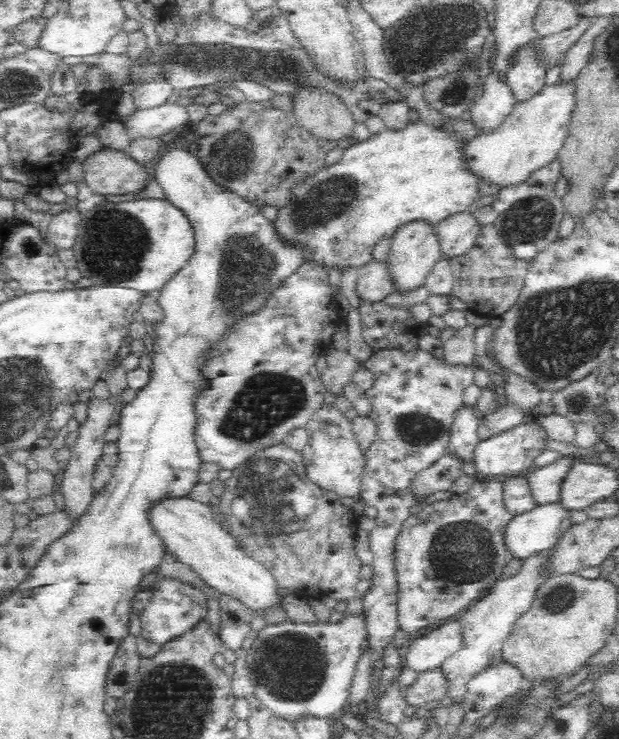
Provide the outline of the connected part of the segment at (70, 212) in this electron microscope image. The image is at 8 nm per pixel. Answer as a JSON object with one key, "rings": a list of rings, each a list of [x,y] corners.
{"rings":[[[70,207],[52,215],[50,224],[46,228],[46,239],[58,250],[73,249],[76,236],[79,232],[81,213],[78,208]]]}

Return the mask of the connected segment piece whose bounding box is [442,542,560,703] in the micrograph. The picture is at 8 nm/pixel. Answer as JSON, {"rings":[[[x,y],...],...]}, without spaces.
{"rings":[[[556,542],[547,549],[528,555],[520,562],[516,574],[496,579],[476,602],[456,615],[462,625],[463,640],[460,650],[442,664],[450,676],[451,694],[455,703],[461,703],[466,692],[466,684],[478,673],[486,671],[491,665],[492,655],[502,650],[503,643],[512,634],[517,620],[520,620],[534,604],[536,592],[542,584],[557,576],[554,569],[554,552],[560,543]]]}

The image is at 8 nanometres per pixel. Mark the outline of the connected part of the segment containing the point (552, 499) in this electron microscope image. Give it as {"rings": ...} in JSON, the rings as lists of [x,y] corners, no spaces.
{"rings":[[[562,457],[552,464],[535,467],[524,474],[527,491],[536,507],[548,506],[559,502],[559,485],[566,474],[567,466],[574,458]]]}

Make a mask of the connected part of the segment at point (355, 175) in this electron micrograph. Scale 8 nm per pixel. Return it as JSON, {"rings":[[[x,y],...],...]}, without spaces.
{"rings":[[[468,120],[468,122],[453,121],[454,126],[452,127],[454,127],[454,134],[452,134],[452,136],[438,132],[422,124],[420,121],[417,121],[411,123],[404,131],[396,132],[394,130],[385,129],[384,132],[380,132],[380,134],[368,135],[366,140],[353,141],[348,148],[343,148],[342,156],[338,158],[337,162],[322,165],[295,180],[289,190],[289,200],[282,204],[282,206],[275,207],[277,208],[276,216],[274,216],[274,220],[269,220],[270,227],[274,230],[276,241],[280,241],[282,245],[293,248],[294,251],[298,251],[300,261],[302,261],[304,265],[314,265],[314,267],[318,267],[326,271],[326,273],[332,272],[332,270],[338,270],[338,272],[342,273],[346,271],[358,271],[368,264],[371,264],[373,253],[375,252],[374,248],[376,248],[378,244],[394,238],[403,227],[422,223],[422,225],[426,225],[426,227],[432,229],[438,224],[441,224],[444,220],[458,215],[459,212],[469,211],[473,203],[479,198],[477,193],[478,186],[477,182],[475,182],[475,180],[463,170],[463,166],[461,166],[461,160],[459,160],[459,140],[462,137],[480,133],[479,130],[475,130],[469,122],[470,120]]]}

